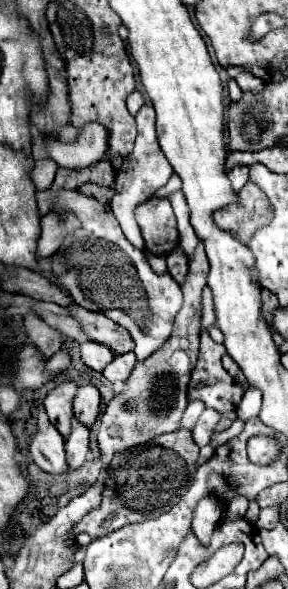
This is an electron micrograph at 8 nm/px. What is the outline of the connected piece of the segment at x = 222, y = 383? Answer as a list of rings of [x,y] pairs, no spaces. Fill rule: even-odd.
[[[207,330],[201,332],[199,360],[189,382],[189,400],[203,400],[207,408],[217,412],[235,410],[243,398],[243,390],[221,364],[225,346],[211,340]]]

